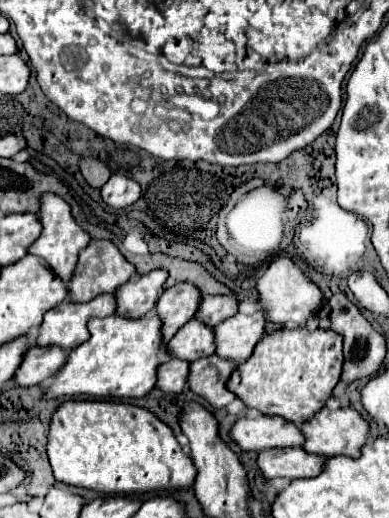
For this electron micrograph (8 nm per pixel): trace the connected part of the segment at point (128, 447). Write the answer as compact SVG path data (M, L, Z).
M65 401L61 403L47 433L47 455L57 481L75 487L87 487L101 493L147 493L159 489L185 489L195 479L195 465L175 439L171 427L157 419L151 411L129 403L103 401Z

